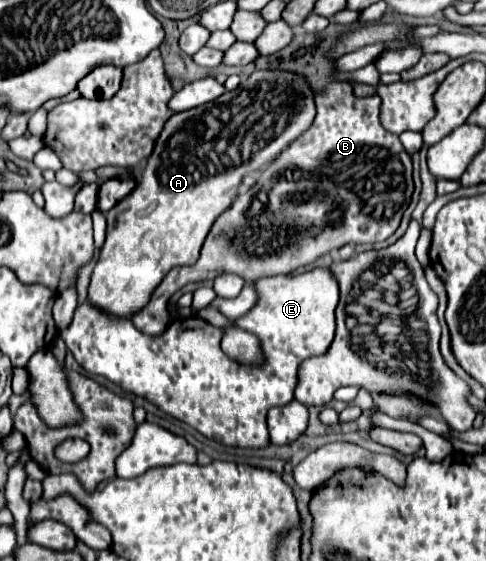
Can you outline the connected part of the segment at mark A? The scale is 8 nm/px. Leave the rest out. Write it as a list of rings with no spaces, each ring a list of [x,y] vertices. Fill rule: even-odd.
[[[256,69],[238,89],[226,91],[212,103],[172,115],[158,137],[140,181],[128,197],[116,203],[108,213],[106,243],[100,249],[98,263],[92,273],[88,299],[96,307],[114,315],[132,315],[148,303],[152,289],[164,279],[168,269],[176,265],[194,265],[202,243],[214,221],[230,209],[238,185],[248,171],[270,165],[296,137],[300,137],[314,121],[316,91],[310,89],[304,75],[282,69]]]

